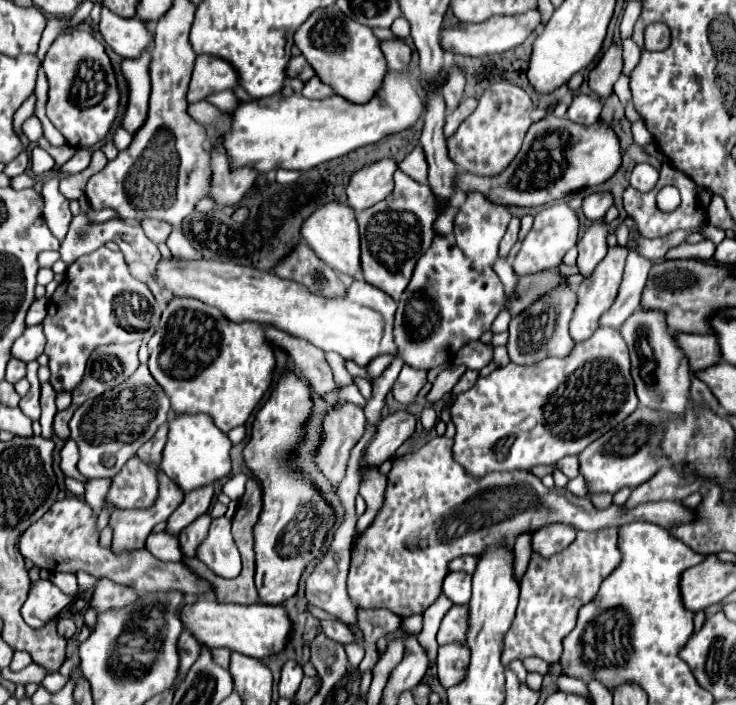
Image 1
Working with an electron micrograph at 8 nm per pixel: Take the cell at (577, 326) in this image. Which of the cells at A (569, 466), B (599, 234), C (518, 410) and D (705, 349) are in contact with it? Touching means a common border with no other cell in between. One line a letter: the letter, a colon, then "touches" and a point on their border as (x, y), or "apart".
A: apart
B: touches (597, 265)
C: touches (589, 337)
D: apart

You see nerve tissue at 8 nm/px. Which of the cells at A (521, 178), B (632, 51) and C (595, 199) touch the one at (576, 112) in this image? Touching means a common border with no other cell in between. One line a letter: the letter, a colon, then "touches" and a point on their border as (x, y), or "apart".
A: touches (579, 123)
B: apart
C: apart

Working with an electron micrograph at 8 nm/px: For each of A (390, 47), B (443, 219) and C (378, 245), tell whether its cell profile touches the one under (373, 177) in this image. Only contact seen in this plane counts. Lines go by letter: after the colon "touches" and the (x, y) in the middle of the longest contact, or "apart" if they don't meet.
A: apart
B: apart
C: touches (385, 197)

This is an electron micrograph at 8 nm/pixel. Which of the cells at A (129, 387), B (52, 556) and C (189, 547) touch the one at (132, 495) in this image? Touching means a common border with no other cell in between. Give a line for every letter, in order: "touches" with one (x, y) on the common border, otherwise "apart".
A: touches (122, 466)
B: touches (96, 523)
C: apart

